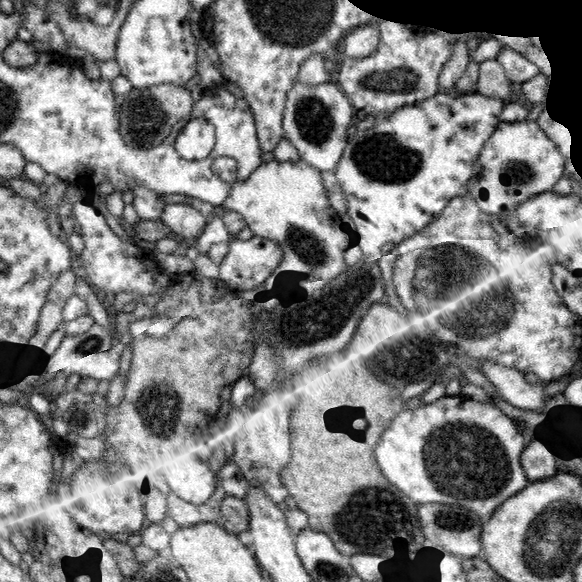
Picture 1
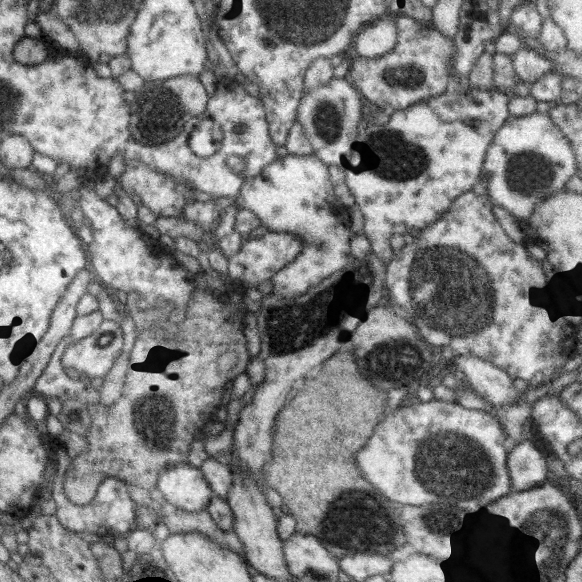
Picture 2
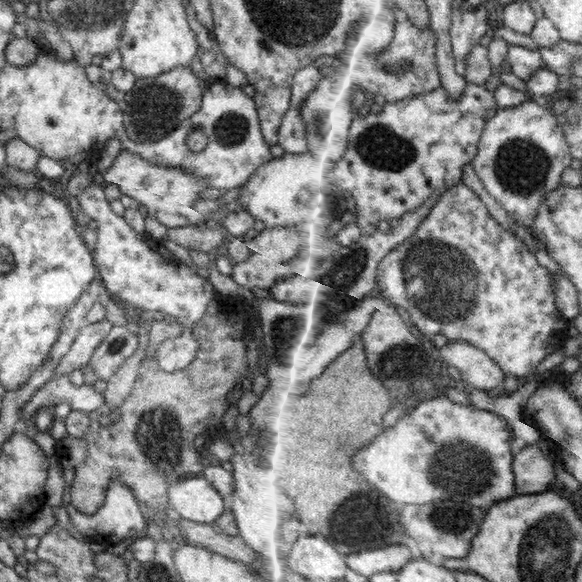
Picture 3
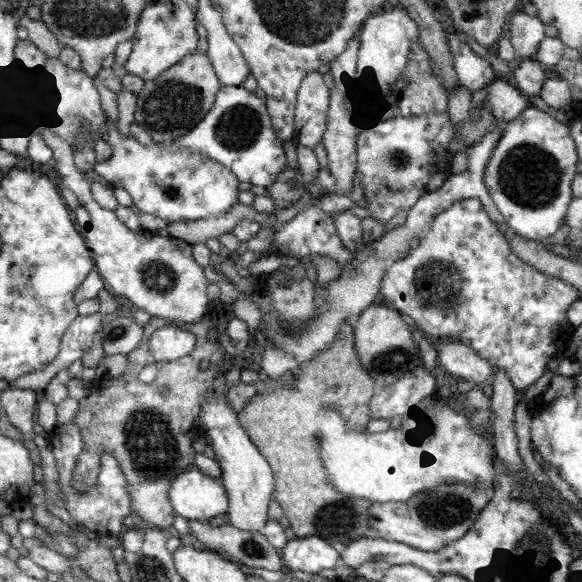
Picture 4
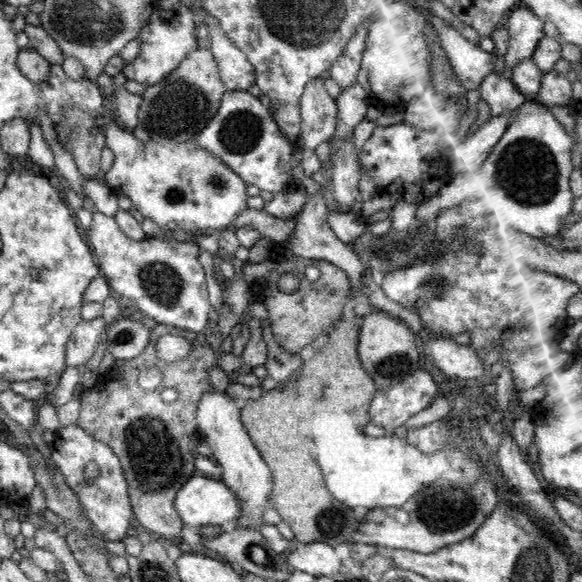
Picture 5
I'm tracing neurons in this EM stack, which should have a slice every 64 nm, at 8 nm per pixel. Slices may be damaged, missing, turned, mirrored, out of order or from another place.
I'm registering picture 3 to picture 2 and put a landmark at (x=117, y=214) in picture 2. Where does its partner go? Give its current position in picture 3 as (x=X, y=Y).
(x=124, y=222)

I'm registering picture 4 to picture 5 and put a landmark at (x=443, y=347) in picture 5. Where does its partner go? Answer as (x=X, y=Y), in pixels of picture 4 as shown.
(x=441, y=342)

